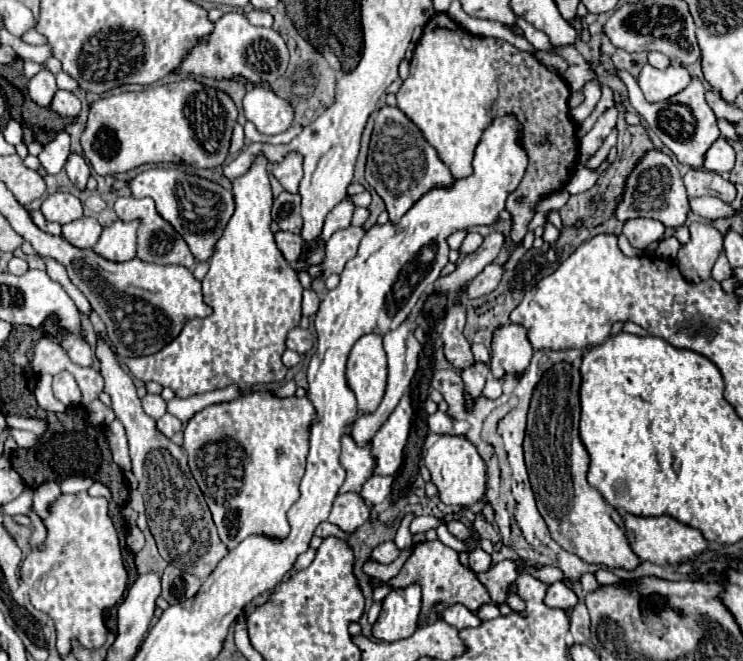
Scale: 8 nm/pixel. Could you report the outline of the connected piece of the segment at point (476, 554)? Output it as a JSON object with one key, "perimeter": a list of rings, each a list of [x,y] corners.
{"perimeter":[[[477,546],[471,554],[469,554],[469,566],[475,572],[487,572],[491,568],[491,554],[487,554],[481,546]]]}

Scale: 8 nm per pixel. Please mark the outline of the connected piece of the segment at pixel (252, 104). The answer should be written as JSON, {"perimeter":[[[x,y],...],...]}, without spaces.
{"perimeter":[[[251,88],[243,98],[245,118],[257,126],[261,134],[279,134],[291,126],[293,110],[289,102],[275,96],[269,88]]]}

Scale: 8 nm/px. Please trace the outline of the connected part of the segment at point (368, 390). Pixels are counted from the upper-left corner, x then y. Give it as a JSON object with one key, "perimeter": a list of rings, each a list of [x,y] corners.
{"perimeter":[[[365,334],[363,338],[355,342],[347,360],[347,384],[357,398],[359,414],[377,410],[387,386],[387,358],[385,358],[385,350],[383,350],[379,334]]]}

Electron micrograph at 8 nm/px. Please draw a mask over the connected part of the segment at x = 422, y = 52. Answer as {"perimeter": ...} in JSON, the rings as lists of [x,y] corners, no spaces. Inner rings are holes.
{"perimeter":[[[439,12],[429,20],[423,30],[421,40],[417,42],[415,54],[411,58],[411,72],[409,78],[403,80],[397,92],[397,106],[421,128],[427,142],[439,152],[439,158],[449,166],[453,178],[465,178],[473,172],[471,160],[475,146],[483,134],[483,130],[491,124],[495,116],[515,114],[523,126],[521,144],[527,150],[529,166],[525,172],[525,180],[521,180],[519,188],[509,194],[507,210],[513,216],[513,230],[511,240],[521,242],[527,224],[533,218],[533,206],[547,194],[559,190],[567,180],[571,170],[577,164],[577,138],[575,138],[575,124],[569,120],[569,86],[563,78],[555,72],[549,72],[537,58],[529,52],[515,48],[513,44],[499,40],[499,38],[481,38],[473,36],[457,22],[449,18],[447,12]]]}

